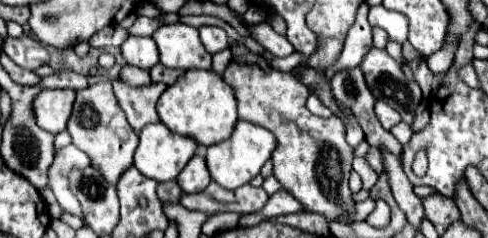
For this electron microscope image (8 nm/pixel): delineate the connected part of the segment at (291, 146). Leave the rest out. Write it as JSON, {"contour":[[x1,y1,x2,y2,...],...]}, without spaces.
{"contour":[[233,55,231,63,223,71,223,79,229,81,229,85,235,89,237,103,239,103,239,117,247,119,257,125,265,125,265,129,271,129,271,133,277,137,279,145,273,151,273,175,281,183,285,191,289,191,297,201,305,205,307,211,323,213,327,221,335,221,343,213,353,215,355,203,351,201,349,191,349,173,351,173,351,161,353,161,353,147,345,141,345,125,339,117,317,117,305,109,305,101,309,97,309,91,303,83,293,81,291,73,281,73,273,69,269,63,259,61,251,55]]}

